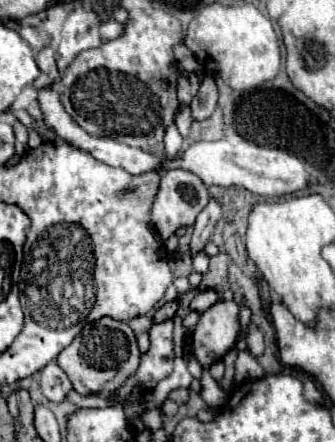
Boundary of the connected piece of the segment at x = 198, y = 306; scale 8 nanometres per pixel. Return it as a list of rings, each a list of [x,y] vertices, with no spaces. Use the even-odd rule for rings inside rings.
[[[200,291],[200,293],[196,293],[196,297],[190,303],[190,311],[202,313],[204,309],[208,309],[208,305],[212,305],[212,301],[216,301],[214,291]]]

